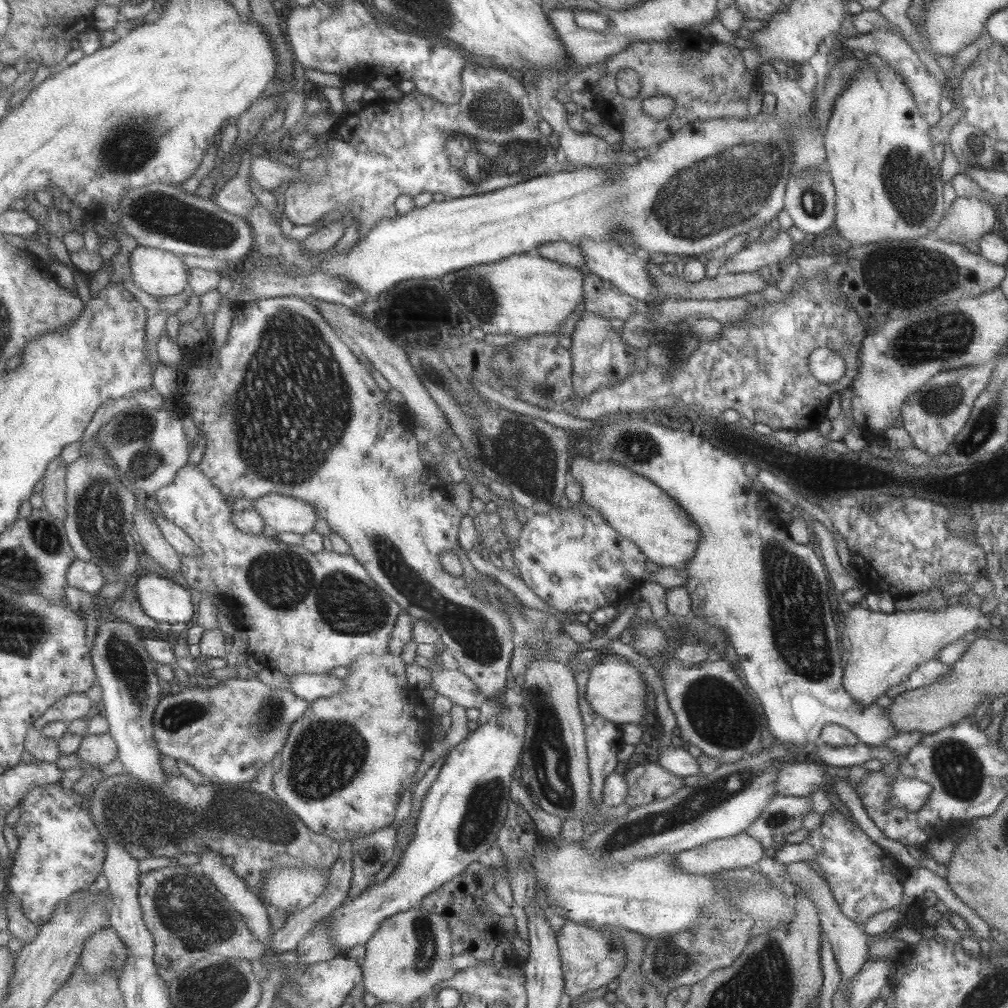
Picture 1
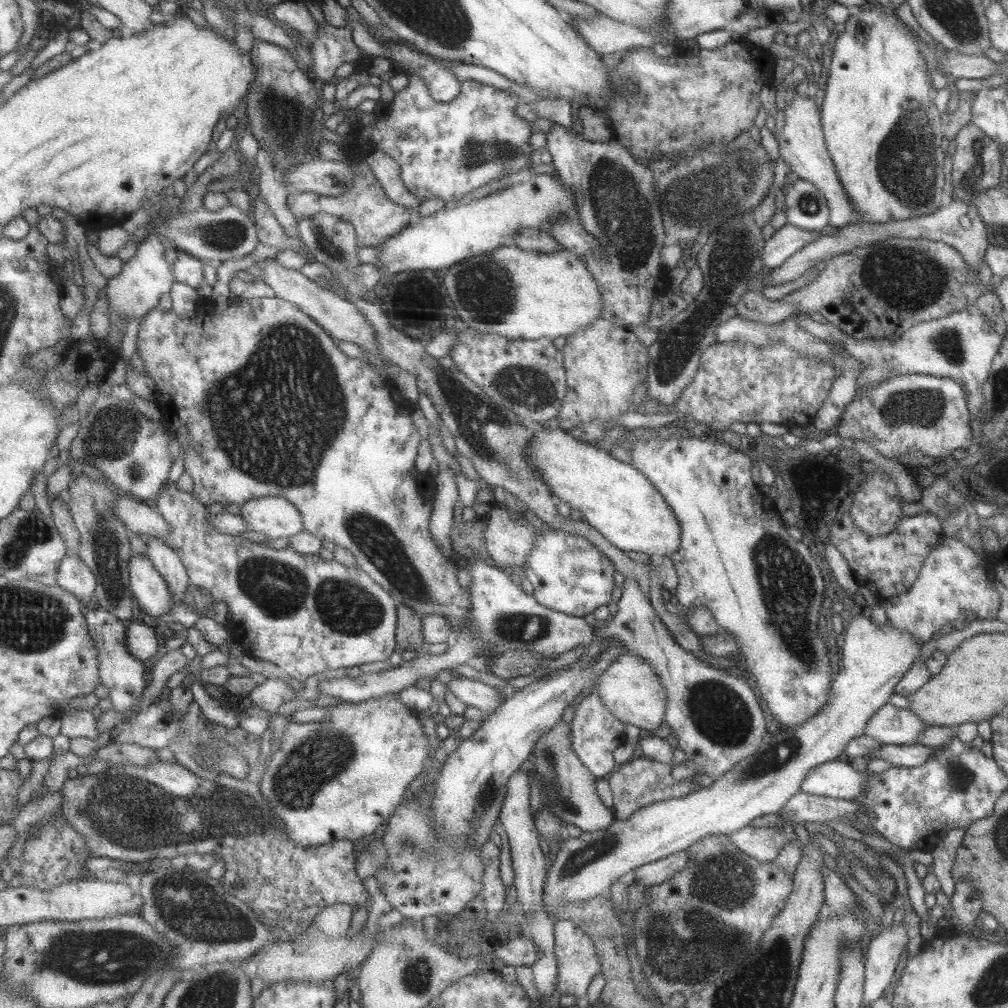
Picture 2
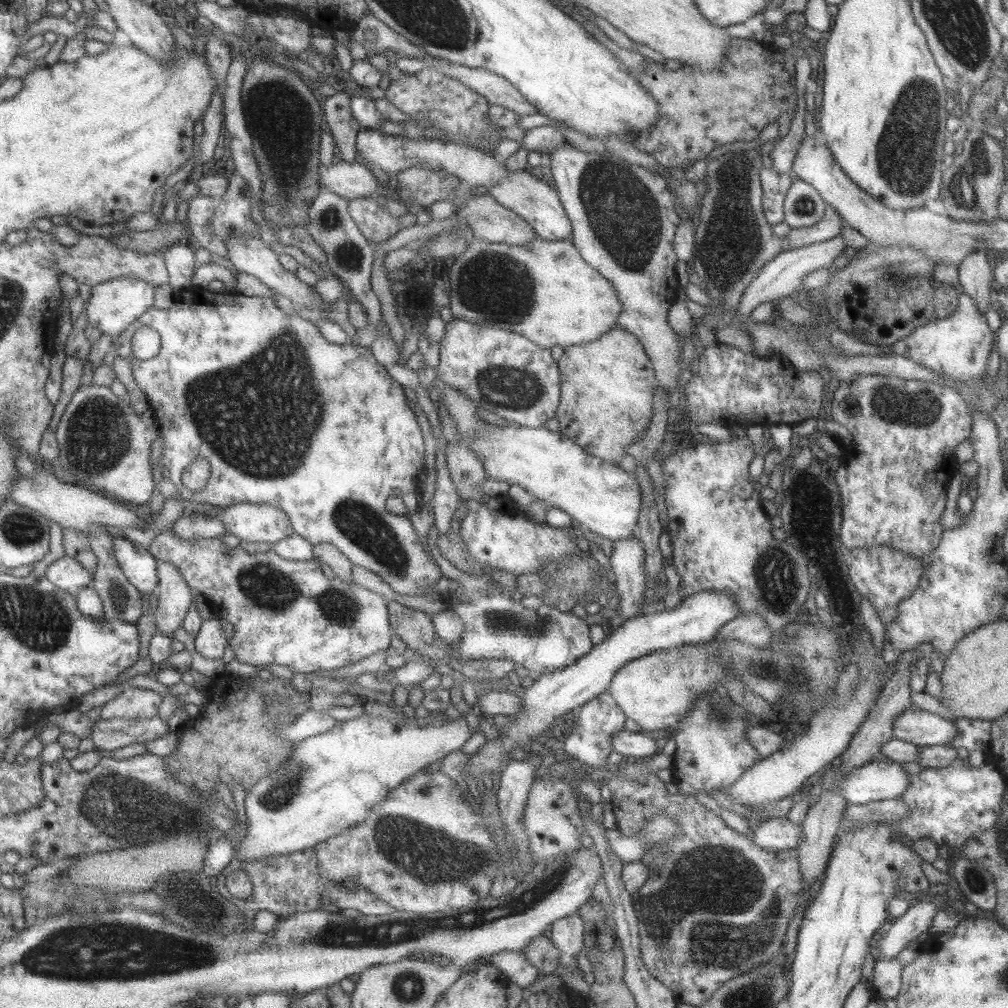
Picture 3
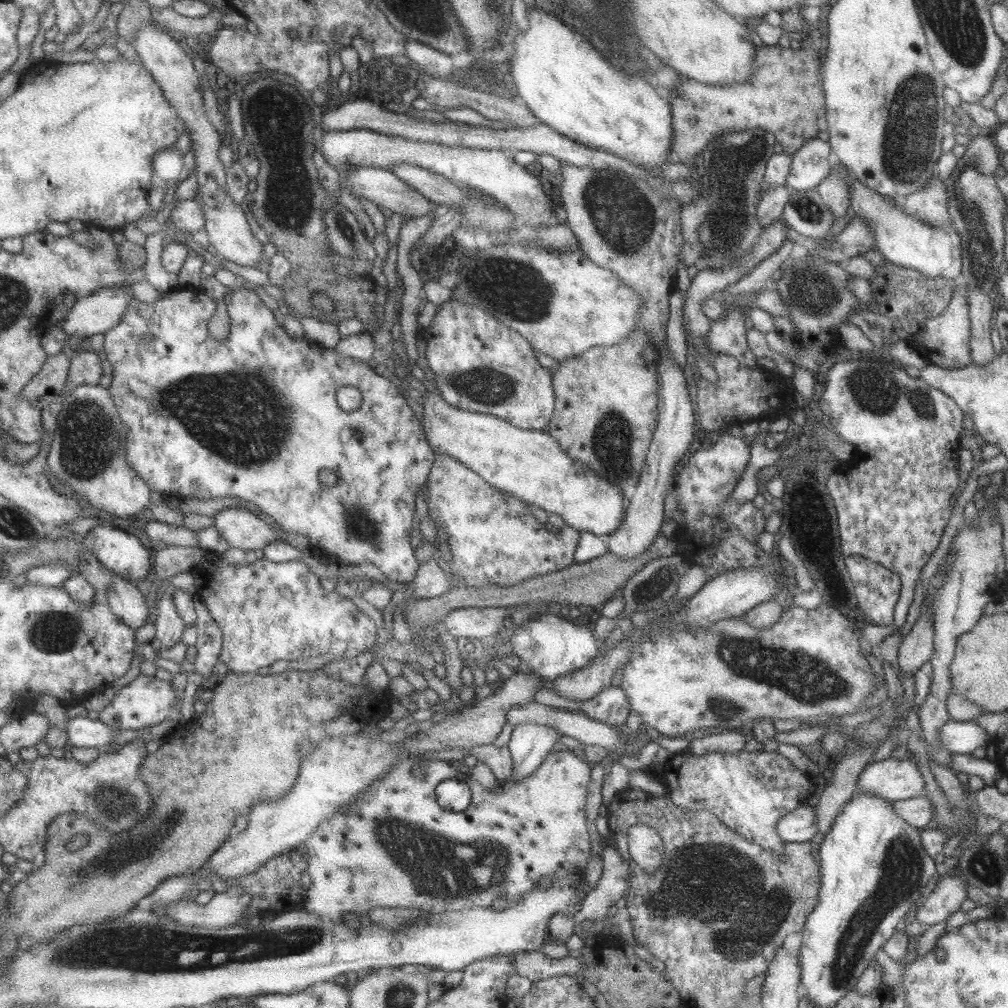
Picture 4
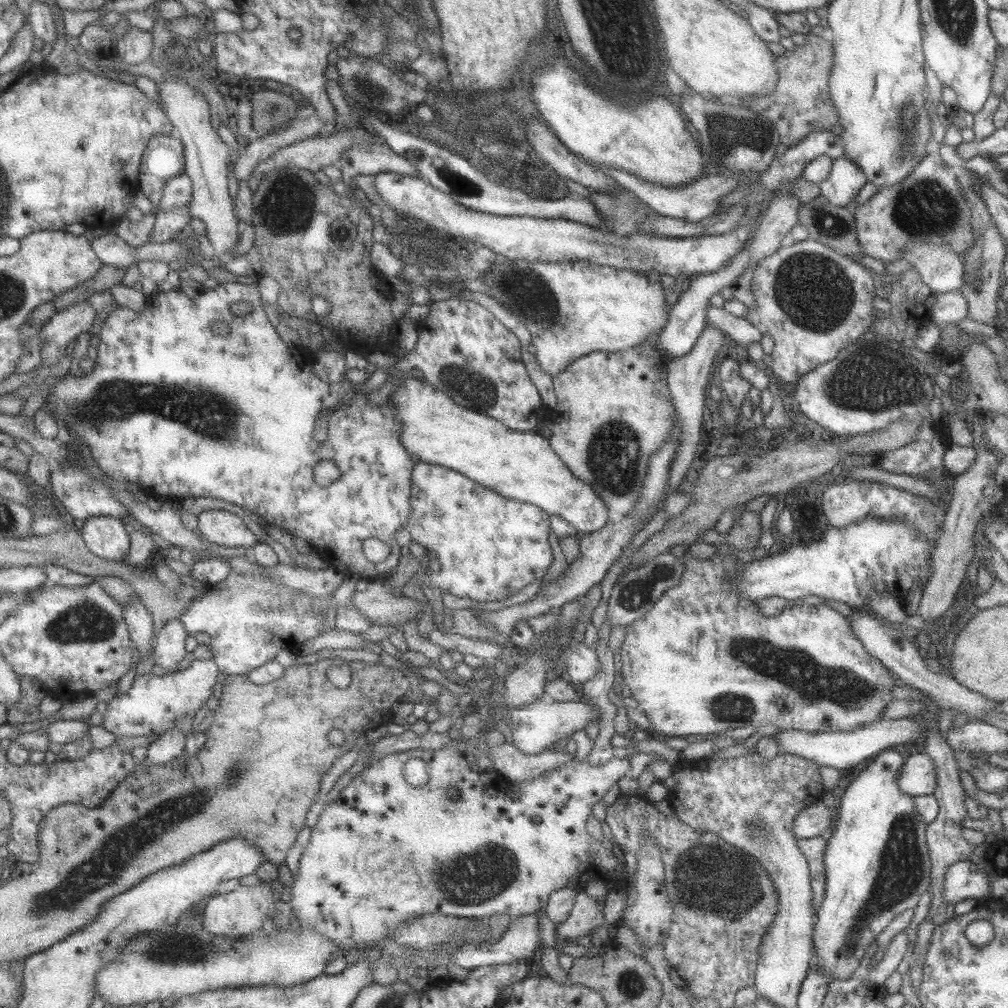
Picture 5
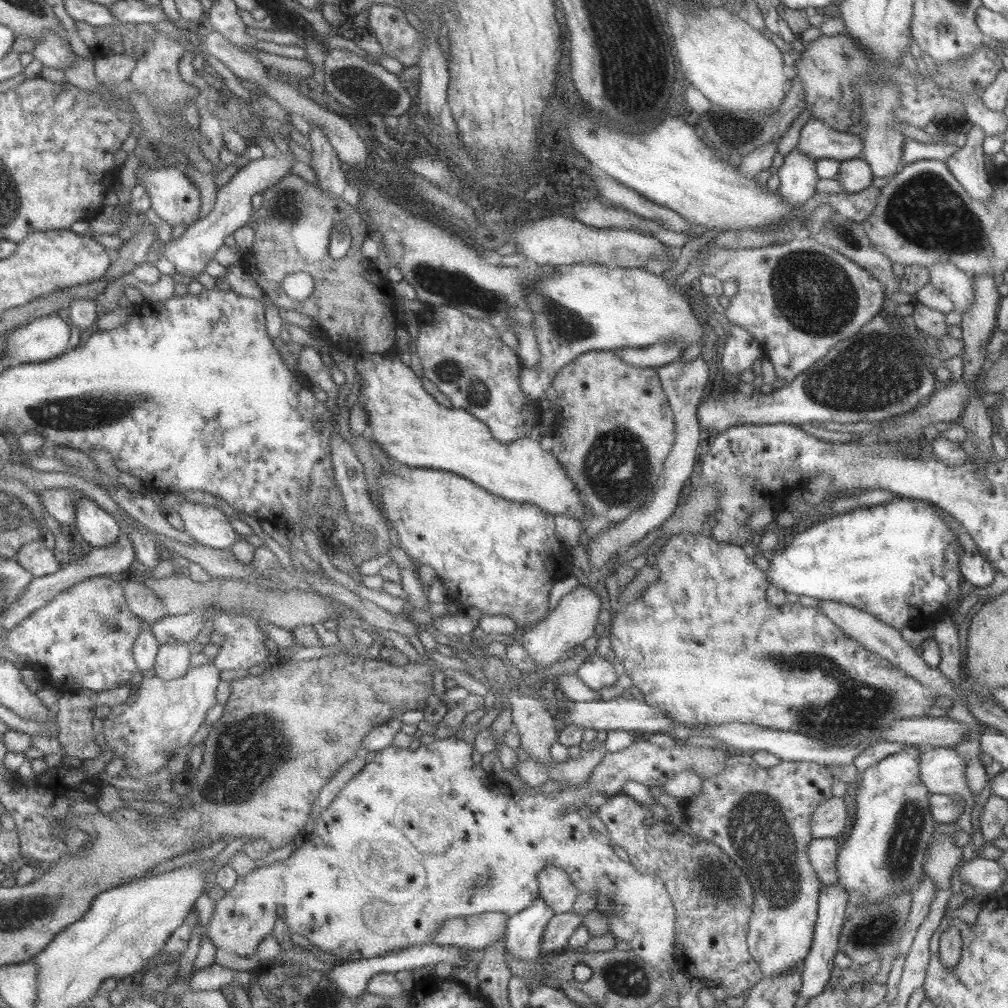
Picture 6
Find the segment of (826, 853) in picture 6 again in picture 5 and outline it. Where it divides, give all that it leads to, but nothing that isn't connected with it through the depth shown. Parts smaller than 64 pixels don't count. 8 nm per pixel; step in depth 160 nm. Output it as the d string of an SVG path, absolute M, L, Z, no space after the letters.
M822 837L800 838L798 845L809 867L810 886L812 890L812 902L817 912L823 903L825 895L825 867L823 855L827 841Z

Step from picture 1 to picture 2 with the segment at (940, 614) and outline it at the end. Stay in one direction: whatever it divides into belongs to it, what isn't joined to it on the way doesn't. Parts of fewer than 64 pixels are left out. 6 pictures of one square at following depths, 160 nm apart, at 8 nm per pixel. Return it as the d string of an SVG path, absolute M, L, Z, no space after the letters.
M856 618L843 628L843 645L841 646L841 662L837 674L831 683L826 701L821 708L802 725L785 728L775 734L769 742L762 742L755 753L743 758L725 774L713 777L711 785L701 787L695 792L681 798L659 800L649 806L642 806L631 814L627 820L615 818L607 828L595 832L582 832L577 837L564 837L552 851L551 861L546 869L543 882L541 903L543 911L553 914L561 905L569 902L589 901L601 896L609 898L609 888L615 880L627 879L634 868L648 862L665 858L669 853L686 850L695 841L710 834L729 835L743 828L753 818L763 814L779 812L788 798L800 791L800 784L806 772L819 764L837 760L843 754L846 742L864 734L864 728L871 715L885 703L895 691L897 682L910 664L917 660L917 652L921 647L908 632L897 630L886 621L883 627L869 622L869 618Z

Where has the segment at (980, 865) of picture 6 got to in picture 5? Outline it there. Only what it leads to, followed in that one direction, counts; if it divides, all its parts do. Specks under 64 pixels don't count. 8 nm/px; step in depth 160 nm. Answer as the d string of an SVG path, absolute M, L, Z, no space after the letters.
M954 862L946 868L941 896L943 908L964 898L986 898L989 896L989 878L974 862Z

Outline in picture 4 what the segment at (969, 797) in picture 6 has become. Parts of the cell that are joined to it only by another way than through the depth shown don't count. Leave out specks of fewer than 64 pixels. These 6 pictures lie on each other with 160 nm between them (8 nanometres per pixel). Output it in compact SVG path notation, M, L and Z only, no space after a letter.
M899 755L865 766L857 790L888 801L923 797L923 778L915 762Z

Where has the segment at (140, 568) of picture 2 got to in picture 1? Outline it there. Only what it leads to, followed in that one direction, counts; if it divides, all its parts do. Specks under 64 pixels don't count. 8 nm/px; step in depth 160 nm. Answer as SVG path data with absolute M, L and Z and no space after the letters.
M146 571L135 587L141 608L155 621L175 624L193 618L191 592L170 578Z

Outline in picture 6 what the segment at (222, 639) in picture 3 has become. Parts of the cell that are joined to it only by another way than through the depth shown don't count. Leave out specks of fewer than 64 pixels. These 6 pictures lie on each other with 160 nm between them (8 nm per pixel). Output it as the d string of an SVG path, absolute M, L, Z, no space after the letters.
M214 662L191 668L185 676L176 680L165 681L154 673L144 676L134 694L127 701L119 702L112 707L111 714L103 720L103 731L106 736L104 748L110 748L114 758L124 756L124 764L128 769L127 777L143 778L143 776L157 774L161 768L169 764L171 756L183 752L183 748L191 743L201 725L207 722L210 708L217 704L217 686L224 677L224 672Z

